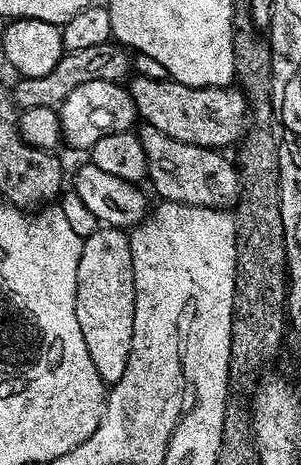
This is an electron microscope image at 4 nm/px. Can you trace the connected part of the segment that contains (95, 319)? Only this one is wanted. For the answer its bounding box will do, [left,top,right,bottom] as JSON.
[76,225,134,383]

